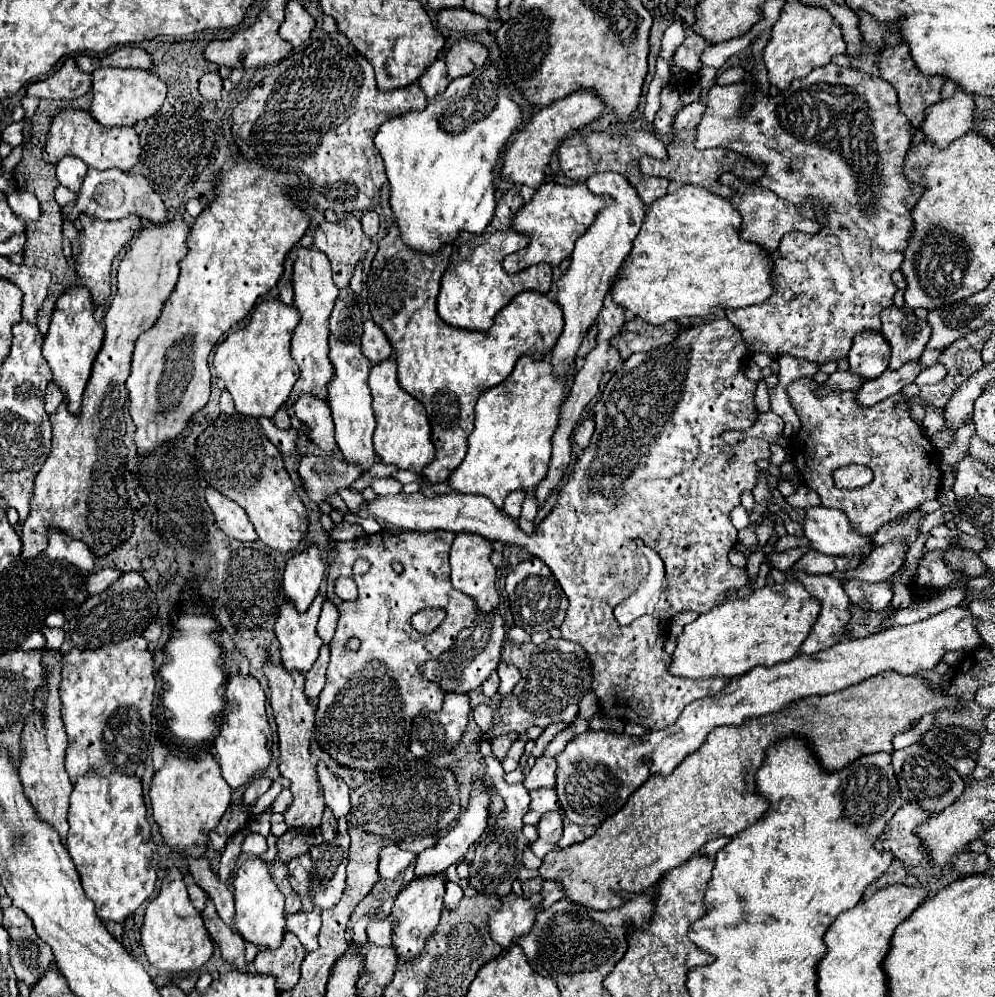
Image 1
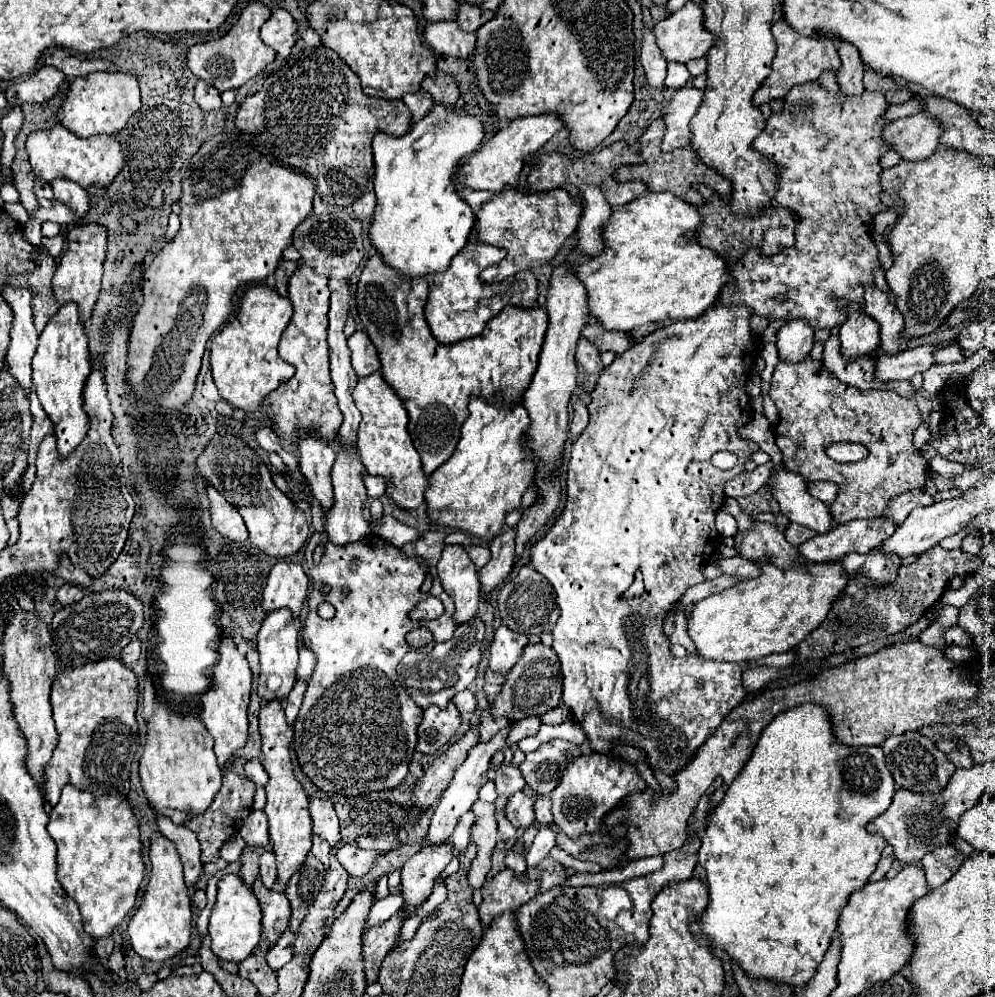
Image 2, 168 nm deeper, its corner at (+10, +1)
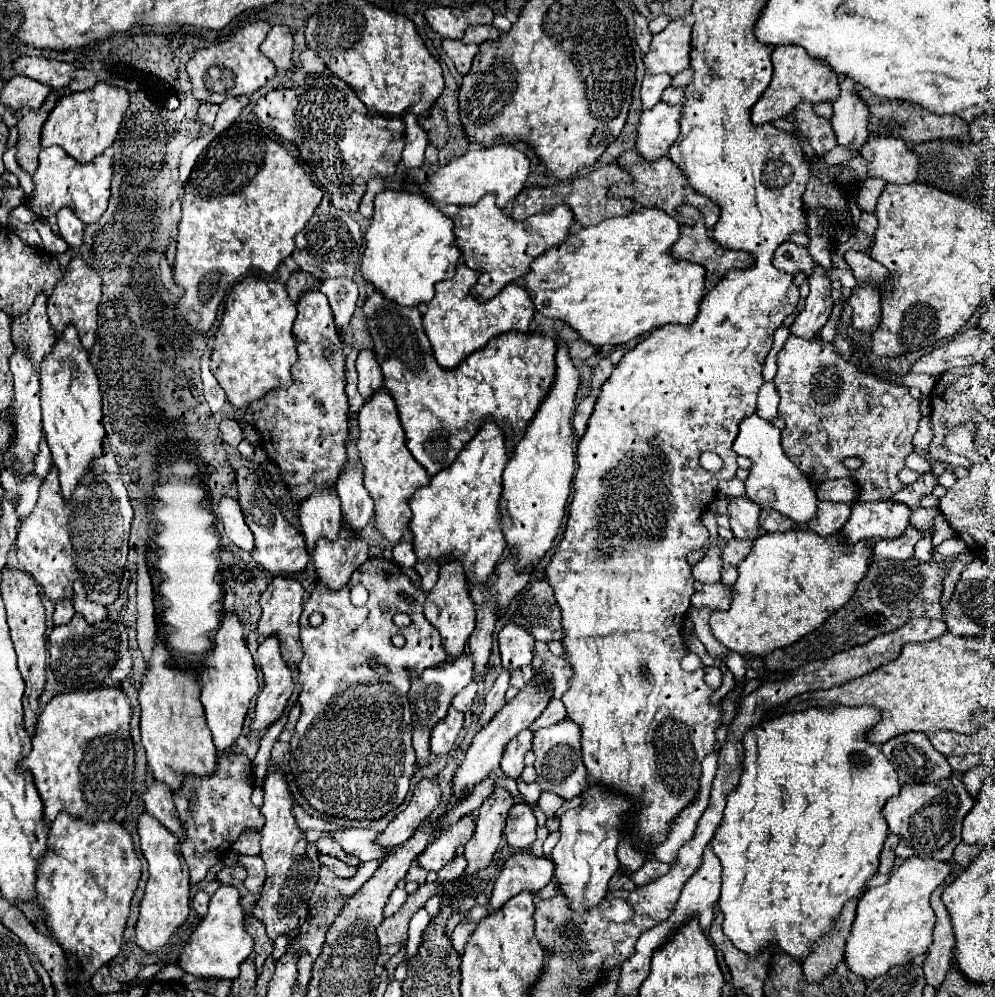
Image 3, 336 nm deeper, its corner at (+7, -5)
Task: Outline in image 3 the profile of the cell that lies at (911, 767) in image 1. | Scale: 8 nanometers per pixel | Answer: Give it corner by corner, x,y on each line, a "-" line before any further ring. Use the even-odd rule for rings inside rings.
921,732
899,734
887,740
881,750
893,764
901,784
937,782
953,772
947,758

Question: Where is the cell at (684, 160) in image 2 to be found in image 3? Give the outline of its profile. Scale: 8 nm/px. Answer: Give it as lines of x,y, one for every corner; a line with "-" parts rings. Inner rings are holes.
627,150
627,152
623,152
617,158
617,166
621,166
623,170
627,170
631,174
633,182
609,188
609,198
611,196
613,198
633,198
643,208
659,208
659,210
667,212
669,216
675,216
675,218
679,216
677,214
677,206
689,204
689,206
697,206
701,210
707,228
713,228
717,224
717,220
719,220
719,208
717,208
717,204
713,204
709,198
697,196
693,192
693,188
689,188
685,176
681,176
681,172
677,170
677,166
667,156
663,156
661,160
655,160
655,162
645,162
645,160
641,160
641,156
637,156
637,152

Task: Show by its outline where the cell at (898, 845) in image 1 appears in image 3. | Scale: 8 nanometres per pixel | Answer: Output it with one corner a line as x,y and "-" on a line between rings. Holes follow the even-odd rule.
957,772
945,780
939,780
937,784
905,784
901,792
885,806
885,820
889,830
901,836
895,854
899,858
921,856
943,862
953,860
953,850
961,842
963,816
973,808
973,802
973,796
967,792

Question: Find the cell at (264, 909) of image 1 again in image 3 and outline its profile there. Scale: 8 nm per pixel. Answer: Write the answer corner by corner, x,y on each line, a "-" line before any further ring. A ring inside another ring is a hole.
219,886
209,900
209,912
195,926
189,942
183,946
177,964
183,972
203,980
235,980
239,976
239,964
251,956
253,938
243,926
245,912
239,904
239,892
233,886

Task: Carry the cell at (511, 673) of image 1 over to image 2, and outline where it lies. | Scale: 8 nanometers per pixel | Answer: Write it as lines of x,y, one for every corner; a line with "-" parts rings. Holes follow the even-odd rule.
500,626
490,646
490,664
488,664
490,670
496,674
506,674
514,666
514,662
522,656
522,648
526,644
528,638
524,634
516,634
506,626

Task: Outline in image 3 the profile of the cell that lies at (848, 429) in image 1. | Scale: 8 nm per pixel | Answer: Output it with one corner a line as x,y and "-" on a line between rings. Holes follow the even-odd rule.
793,334
777,354
777,374
773,378
773,384
781,398
779,416
787,424
781,434
783,450
809,480
823,482
829,478
851,476
853,470
845,468
843,460
855,456
863,460
861,472
855,470
855,480
861,492
859,502
887,500
901,490
903,482
897,478
897,474
905,466
905,458
913,452
911,438
921,420
919,400
909,394
907,386
883,380
857,368
855,364
849,364
839,356
833,342
823,342
819,336
805,340

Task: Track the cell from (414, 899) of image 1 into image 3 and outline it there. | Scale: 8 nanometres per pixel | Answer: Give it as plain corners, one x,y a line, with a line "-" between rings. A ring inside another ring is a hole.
467,814
457,824
443,830
433,840
433,844
429,844
429,848
425,848
425,852
421,852
421,856
417,856
417,864
429,872
441,870
445,864
449,864
453,860
457,848
469,842
473,832
475,832
475,816

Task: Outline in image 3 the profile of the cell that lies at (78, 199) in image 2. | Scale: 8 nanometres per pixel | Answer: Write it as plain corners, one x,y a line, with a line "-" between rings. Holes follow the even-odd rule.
63,208
57,214
59,220
59,236
69,244
69,246
81,246
83,244
83,224
77,220
75,212
69,212
69,208

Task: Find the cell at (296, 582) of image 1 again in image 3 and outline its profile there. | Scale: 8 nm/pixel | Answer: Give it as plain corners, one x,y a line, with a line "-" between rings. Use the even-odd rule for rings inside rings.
275,576
269,582
267,590
261,594
259,602
261,602
261,608
263,608
263,616
261,616
259,626
257,626
259,638
277,636
279,642
281,642
281,656
283,656
285,664
289,666
289,670
295,672
299,668
301,658
303,658
301,640
299,640
299,616
301,616
301,610
303,610
303,588
301,588
301,584
293,578

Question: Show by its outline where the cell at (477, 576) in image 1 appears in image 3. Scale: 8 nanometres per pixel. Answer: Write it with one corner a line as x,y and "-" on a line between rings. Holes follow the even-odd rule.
451,560
449,564
443,564
439,568
439,580
427,592
427,602
423,604
423,616
439,630
441,642
447,652
447,662
459,658
461,652
465,652
465,644
475,628
475,606
471,602
469,588
465,588
465,574
461,572
461,564
457,564
457,560

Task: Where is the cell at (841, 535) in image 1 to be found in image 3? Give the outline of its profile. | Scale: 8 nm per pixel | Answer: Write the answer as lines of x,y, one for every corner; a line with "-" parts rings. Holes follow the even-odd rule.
757,414
741,420
739,436
733,444
733,450
739,456
751,460
749,478
745,482
747,496
759,506
769,506
779,510
783,516
791,518
795,524
805,524
817,514
817,496
809,484
809,478
787,458
781,448
781,430
771,422
759,418

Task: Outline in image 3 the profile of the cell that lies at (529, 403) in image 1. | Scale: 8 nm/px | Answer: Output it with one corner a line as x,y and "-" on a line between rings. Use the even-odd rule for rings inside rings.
487,422
449,468
435,474
429,486
417,490
409,498
409,508
413,512
409,528
413,532
413,550
419,562
425,558
439,562
453,556
463,564
469,586
487,582
505,550
499,522
499,498
507,460
503,430
497,424

